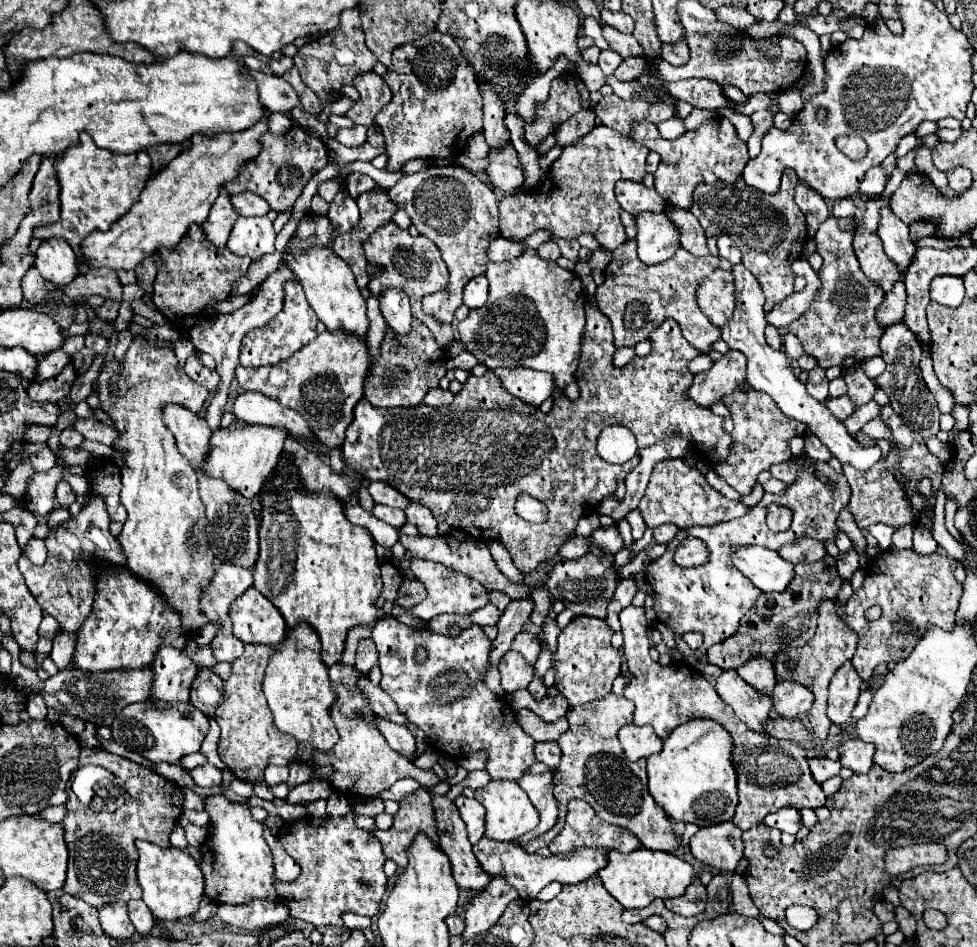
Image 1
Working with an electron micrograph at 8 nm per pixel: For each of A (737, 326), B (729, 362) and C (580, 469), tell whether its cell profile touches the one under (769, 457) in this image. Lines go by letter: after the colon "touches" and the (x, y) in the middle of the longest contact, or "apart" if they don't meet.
A: touches (777, 406)
B: touches (733, 392)
C: touches (727, 454)

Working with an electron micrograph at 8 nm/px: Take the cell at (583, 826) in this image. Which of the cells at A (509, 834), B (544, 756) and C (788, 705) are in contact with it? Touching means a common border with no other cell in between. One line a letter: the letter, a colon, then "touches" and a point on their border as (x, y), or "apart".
A: apart
B: apart
C: apart

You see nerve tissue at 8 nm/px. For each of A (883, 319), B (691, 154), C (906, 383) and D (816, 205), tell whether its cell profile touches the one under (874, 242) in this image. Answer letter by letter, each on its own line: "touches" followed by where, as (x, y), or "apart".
A: touches (893, 286)
B: apart
C: apart
D: apart

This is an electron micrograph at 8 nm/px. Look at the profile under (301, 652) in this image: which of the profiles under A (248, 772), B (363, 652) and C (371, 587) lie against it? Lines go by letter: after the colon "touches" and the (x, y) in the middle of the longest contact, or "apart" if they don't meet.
A: touches (267, 702)
B: apart
C: touches (318, 638)

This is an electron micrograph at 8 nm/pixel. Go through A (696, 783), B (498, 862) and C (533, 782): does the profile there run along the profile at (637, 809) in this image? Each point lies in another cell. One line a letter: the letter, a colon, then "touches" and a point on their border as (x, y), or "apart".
A: touches (656, 803)
B: touches (527, 851)
C: touches (557, 811)

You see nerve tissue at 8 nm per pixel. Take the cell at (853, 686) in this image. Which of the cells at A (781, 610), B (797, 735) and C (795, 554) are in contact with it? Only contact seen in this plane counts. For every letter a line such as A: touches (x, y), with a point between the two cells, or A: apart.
A: apart
B: apart
C: apart

